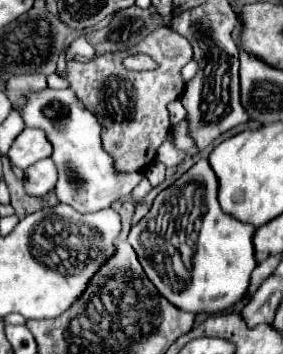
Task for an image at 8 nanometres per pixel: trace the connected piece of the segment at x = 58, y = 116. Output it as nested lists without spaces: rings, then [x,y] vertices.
[[[49,89],[31,91],[23,95],[23,121],[25,127],[33,125],[47,133],[47,139],[53,143],[53,159],[57,163],[59,181],[55,193],[61,203],[71,205],[79,213],[95,213],[107,209],[115,199],[133,191],[133,187],[145,177],[143,170],[135,173],[117,173],[113,169],[113,159],[101,151],[101,125],[97,117],[81,105],[71,89]]]

